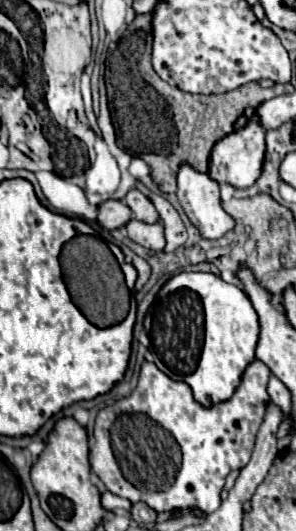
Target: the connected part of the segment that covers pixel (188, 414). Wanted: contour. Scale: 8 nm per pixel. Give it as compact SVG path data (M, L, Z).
M255 360L249 370L245 370L245 378L241 378L241 386L233 394L233 398L203 408L199 402L193 400L193 394L185 382L171 380L165 376L155 364L145 362L141 366L139 384L131 392L131 396L115 402L113 406L103 408L95 420L93 432L93 446L91 446L91 470L103 480L105 488L121 498L131 502L145 502L157 512L171 512L171 510L187 510L199 508L205 514L211 514L221 504L221 490L225 486L225 478L231 470L243 468L255 446L257 430L263 422L265 408L269 404L267 394L267 380L271 370Z

